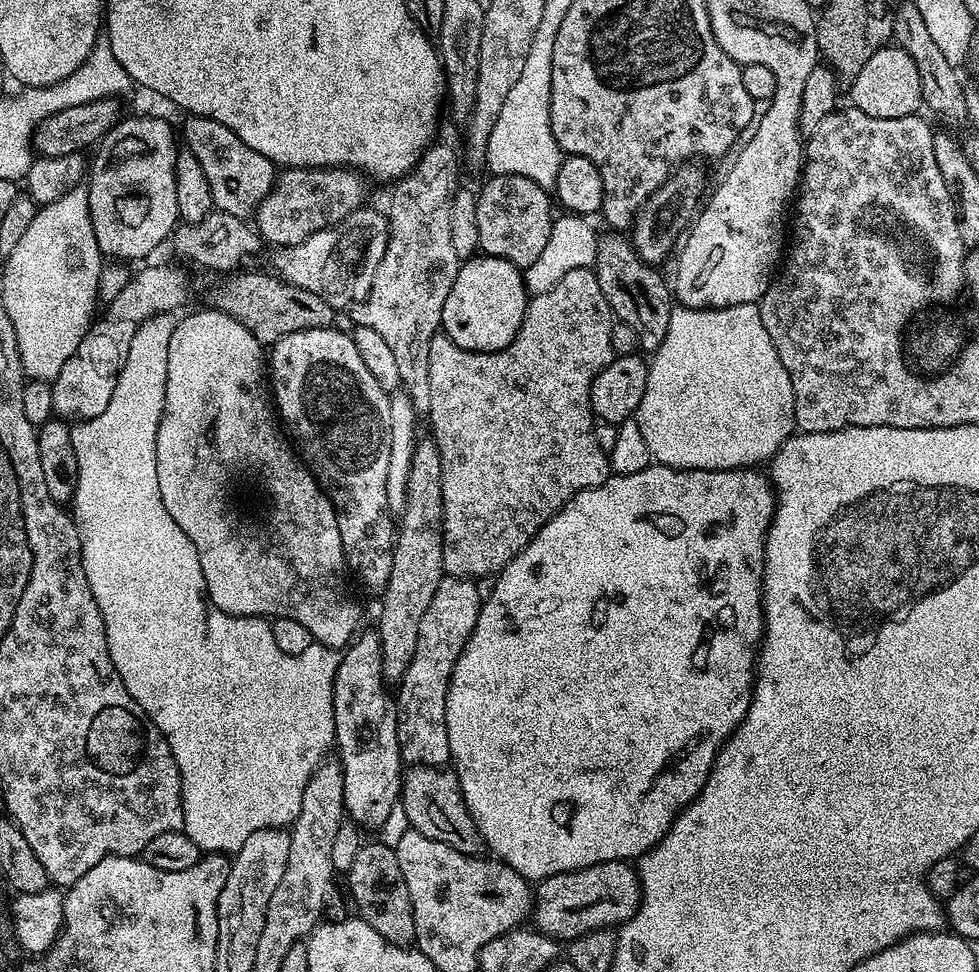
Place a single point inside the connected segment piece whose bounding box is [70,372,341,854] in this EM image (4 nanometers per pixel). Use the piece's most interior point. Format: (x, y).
(247, 725)

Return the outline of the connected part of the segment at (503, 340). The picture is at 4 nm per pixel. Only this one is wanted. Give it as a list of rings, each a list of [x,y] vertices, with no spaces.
[[[476,254],[461,263],[454,286],[450,286],[450,294],[446,294],[446,306],[442,306],[440,328],[443,335],[462,346],[462,350],[497,352],[518,334],[529,299],[521,269],[502,258]]]

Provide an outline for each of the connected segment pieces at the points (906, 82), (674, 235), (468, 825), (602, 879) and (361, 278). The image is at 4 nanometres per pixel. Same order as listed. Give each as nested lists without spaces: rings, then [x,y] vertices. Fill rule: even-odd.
[[[890,44],[879,48],[850,82],[851,105],[874,118],[898,118],[915,115],[921,104],[921,78],[914,60],[901,48]]]
[[[685,162],[679,165],[665,180],[664,185],[637,212],[630,229],[630,239],[632,247],[645,263],[653,266],[663,265],[663,260],[668,255],[669,257],[673,255],[682,233],[697,215],[702,197],[705,195],[704,172],[698,165],[699,163],[696,162]],[[700,195],[702,195],[701,200]]]
[[[425,764],[411,765],[403,773],[398,804],[406,810],[411,831],[426,834],[426,838],[434,838],[434,842],[446,842],[446,846],[458,850],[458,854],[480,856],[485,851],[486,845],[482,834],[478,826],[474,826],[470,810],[466,810],[466,802],[462,798],[455,771],[444,766],[435,768]]]
[[[623,860],[602,862],[539,881],[534,888],[530,920],[535,931],[545,932],[557,942],[576,940],[599,928],[625,924],[640,909],[641,895],[640,878],[631,863]]]
[[[361,206],[332,228],[310,234],[300,244],[276,248],[271,267],[287,284],[302,286],[310,294],[318,294],[334,310],[359,306],[370,294],[378,262],[388,245],[388,218],[383,211]]]

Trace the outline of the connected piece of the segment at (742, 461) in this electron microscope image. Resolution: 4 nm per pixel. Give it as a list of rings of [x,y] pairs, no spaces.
[[[739,304],[729,308],[673,307],[666,338],[662,338],[662,346],[658,346],[658,350],[651,353],[646,390],[642,393],[642,402],[638,402],[634,419],[638,422],[638,430],[642,430],[642,439],[646,441],[653,461],[665,464],[667,468],[730,470],[731,468],[751,468],[771,461],[773,453],[797,431],[794,418],[794,386],[790,382],[790,374],[786,374],[786,366],[782,366],[782,358],[778,358],[778,350],[774,350],[774,342],[770,342],[770,334],[766,334],[766,326],[762,326],[762,314],[759,307],[756,304]]]

